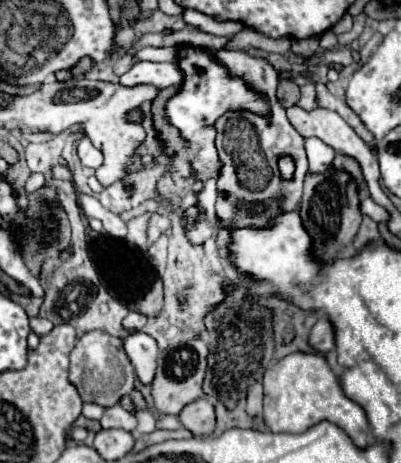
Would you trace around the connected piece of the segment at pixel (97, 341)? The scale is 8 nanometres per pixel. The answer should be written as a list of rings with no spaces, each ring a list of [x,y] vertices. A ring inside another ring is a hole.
[[[89,331],[85,333],[73,353],[71,353],[71,365],[69,365],[69,375],[83,375],[83,383],[87,383],[87,391],[99,391],[99,395],[103,395],[103,391],[111,391],[111,403],[99,403],[101,407],[113,407],[119,403],[121,397],[129,397],[135,409],[147,409],[147,401],[145,397],[135,389],[135,375],[133,375],[133,365],[127,359],[121,339],[107,335],[105,331]],[[113,369],[121,371],[121,377],[113,377]]]

